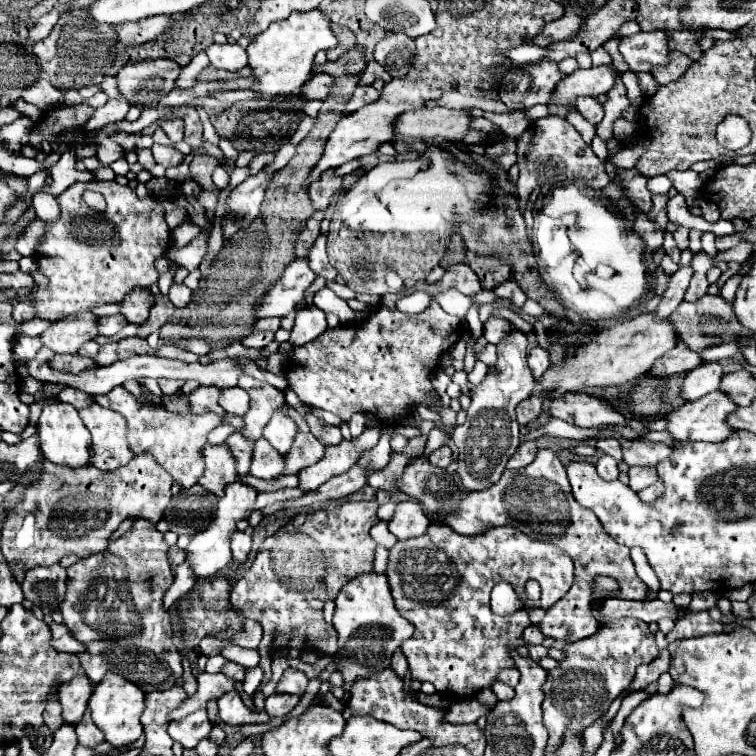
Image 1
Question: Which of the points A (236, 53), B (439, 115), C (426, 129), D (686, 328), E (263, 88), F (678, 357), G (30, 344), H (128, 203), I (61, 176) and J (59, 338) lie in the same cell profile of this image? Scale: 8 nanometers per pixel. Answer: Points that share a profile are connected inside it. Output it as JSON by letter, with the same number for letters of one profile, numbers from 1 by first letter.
{"A":1,"B":2,"C":2,"D":3,"E":4,"F":5,"G":6,"H":7,"I":8,"J":9}

